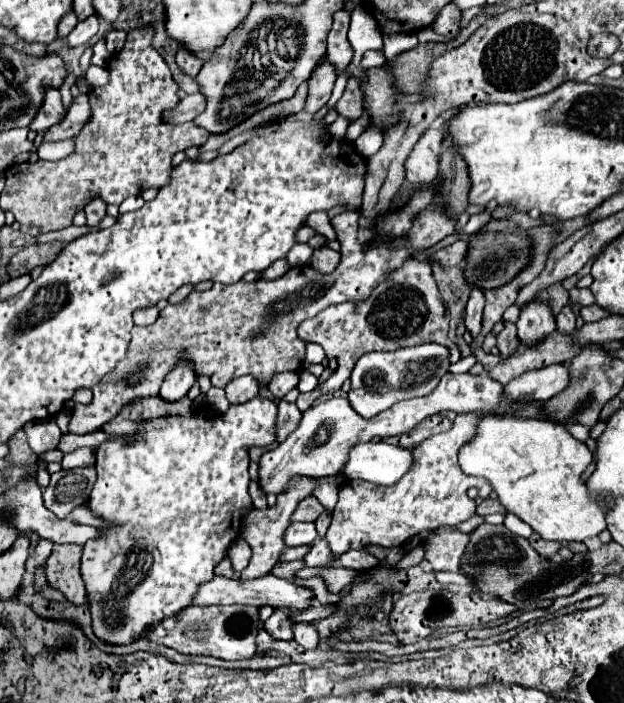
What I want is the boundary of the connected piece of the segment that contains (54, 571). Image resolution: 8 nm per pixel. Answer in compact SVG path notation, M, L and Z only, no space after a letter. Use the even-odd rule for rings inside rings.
M54 545L46 563L46 577L52 587L60 589L64 597L76 605L84 603L86 587L80 575L80 545Z

